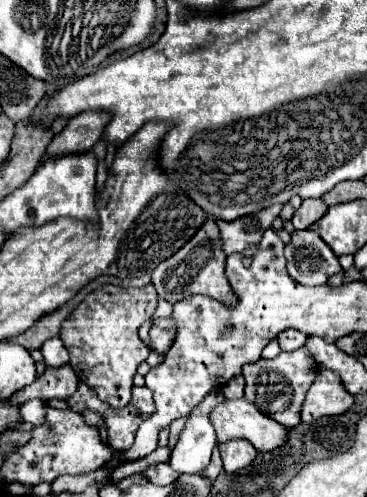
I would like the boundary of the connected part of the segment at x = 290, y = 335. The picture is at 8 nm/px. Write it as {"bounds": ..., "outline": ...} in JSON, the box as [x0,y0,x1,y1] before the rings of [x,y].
{"bounds":[276,330,308,352],"outline":[[[286,330],[286,332],[280,332],[280,336],[276,336],[276,340],[282,350],[292,352],[292,350],[302,348],[306,344],[308,336],[304,336],[302,332],[296,332],[296,330]]]}

